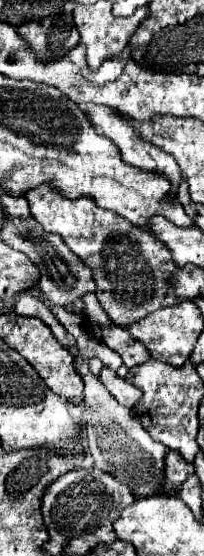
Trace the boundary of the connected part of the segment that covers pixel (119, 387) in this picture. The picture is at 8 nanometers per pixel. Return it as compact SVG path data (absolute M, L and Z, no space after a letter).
M103 367L99 379L101 379L101 383L107 387L107 391L109 391L121 405L125 405L125 407L133 407L133 405L143 397L141 389L137 389L135 385L131 385L127 379L121 379L115 371L111 371L111 369L107 369L107 367Z

